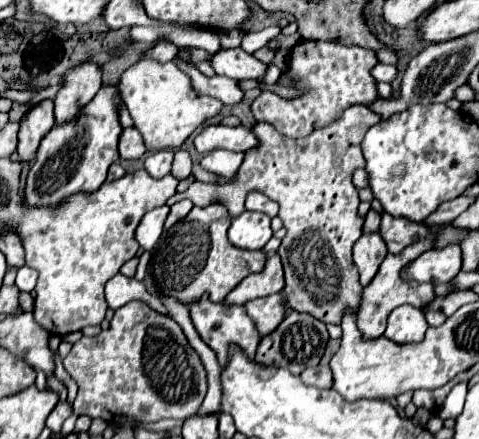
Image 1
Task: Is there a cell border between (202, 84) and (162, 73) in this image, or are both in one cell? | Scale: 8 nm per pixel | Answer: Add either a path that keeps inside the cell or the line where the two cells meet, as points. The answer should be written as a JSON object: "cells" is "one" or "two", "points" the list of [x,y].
{"cells":"two","points":[[173,61],[179,70],[187,73],[191,86],[195,92],[198,92],[198,95],[218,98],[224,105]]}

